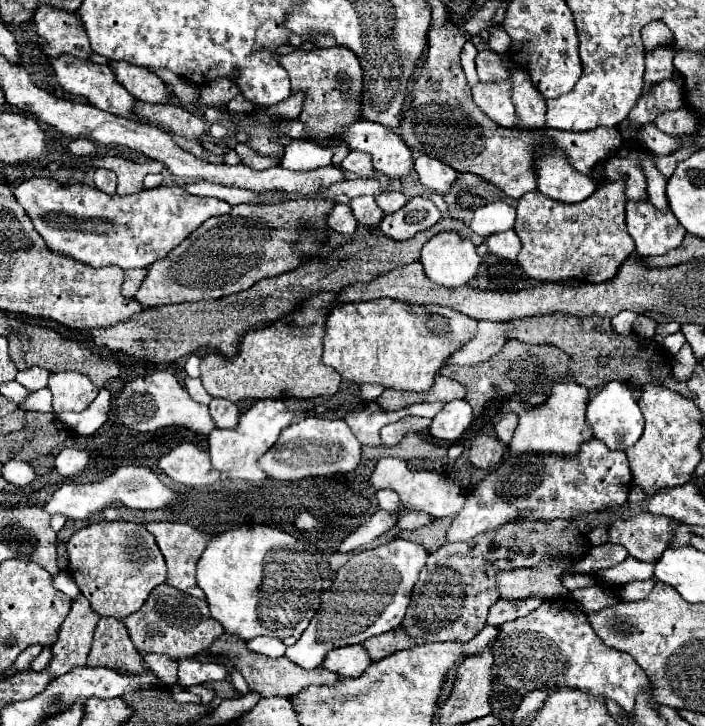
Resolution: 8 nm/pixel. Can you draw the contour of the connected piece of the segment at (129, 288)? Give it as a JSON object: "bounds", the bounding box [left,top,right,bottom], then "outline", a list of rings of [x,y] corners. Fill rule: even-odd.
{"bounds":[122,269,146,297],"outline":[[[130,269],[126,271],[126,281],[122,285],[122,295],[124,297],[134,297],[136,291],[142,285],[142,279],[146,279],[146,269]]]}

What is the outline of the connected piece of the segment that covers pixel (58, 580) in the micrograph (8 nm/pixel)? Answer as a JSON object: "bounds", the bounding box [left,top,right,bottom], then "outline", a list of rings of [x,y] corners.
{"bounds":[54,571,80,599],"outline":[[[62,571],[60,575],[56,575],[54,577],[54,585],[56,585],[56,589],[60,589],[62,593],[66,593],[66,595],[70,595],[72,599],[80,593],[78,591],[78,587],[76,587],[76,583],[74,583],[74,579],[66,573],[66,571]]]}

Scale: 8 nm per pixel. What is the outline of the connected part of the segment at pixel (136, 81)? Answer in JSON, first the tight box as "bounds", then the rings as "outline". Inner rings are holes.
{"bounds":[110,61,168,103],"outline":[[[110,61],[110,69],[116,75],[116,81],[128,89],[128,93],[146,103],[166,103],[168,87],[164,81],[146,67],[136,67],[126,61]]]}

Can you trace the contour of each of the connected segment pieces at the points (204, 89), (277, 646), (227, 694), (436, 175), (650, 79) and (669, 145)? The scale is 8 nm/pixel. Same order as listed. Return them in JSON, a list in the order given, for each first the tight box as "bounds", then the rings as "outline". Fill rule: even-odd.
[{"bounds":[200,79,238,107],"outline":[[[216,79],[200,87],[200,103],[206,107],[226,107],[234,95],[238,95],[238,87],[230,79]]]},{"bounds":[248,637,286,657],"outline":[[[254,637],[248,643],[248,649],[252,649],[254,653],[268,655],[268,657],[280,657],[280,655],[284,655],[286,645],[278,637]]]},{"bounds":[208,681,240,699],"outline":[[[210,681],[208,687],[212,687],[216,691],[216,697],[220,699],[230,699],[230,697],[240,697],[240,693],[232,687],[232,683],[228,681]]]},{"bounds":[414,155,458,195],"outline":[[[424,155],[416,157],[414,167],[416,167],[416,173],[420,177],[420,183],[428,191],[440,193],[440,195],[446,195],[454,183],[454,179],[458,177],[458,173],[452,167],[448,167],[446,163],[436,161],[432,157],[424,157]]]},{"bounds":[644,45,674,87],"outline":[[[658,45],[658,49],[652,49],[646,53],[646,73],[644,73],[644,87],[670,79],[674,73],[674,47],[670,45]]]},{"bounds":[640,123,682,155],"outline":[[[654,123],[644,125],[640,129],[640,141],[644,141],[644,145],[656,155],[668,155],[668,153],[676,151],[682,143],[680,137],[672,137],[672,135],[662,133],[660,129],[656,129]]]}]

